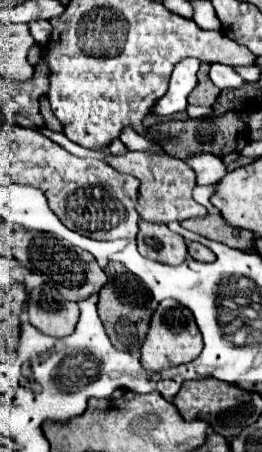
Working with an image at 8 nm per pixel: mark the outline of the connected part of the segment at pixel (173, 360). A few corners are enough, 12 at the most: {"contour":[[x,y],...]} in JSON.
{"contour":[[161,301],[141,347],[149,371],[193,361],[203,349],[191,311]]}

